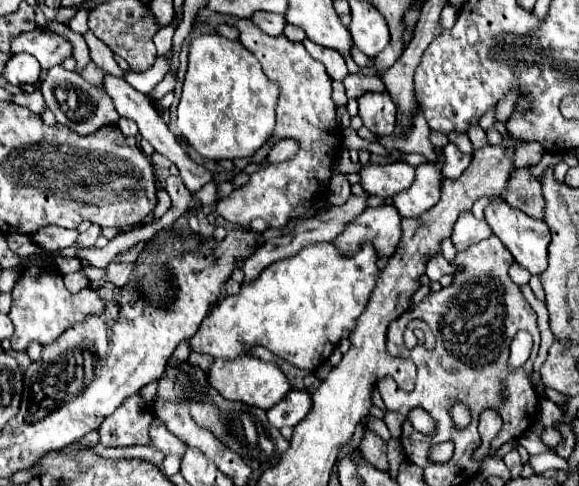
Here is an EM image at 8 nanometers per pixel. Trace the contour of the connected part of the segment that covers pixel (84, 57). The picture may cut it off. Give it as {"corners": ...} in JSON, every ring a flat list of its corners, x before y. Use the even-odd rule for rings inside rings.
{"corners":[[56,22,48,23,47,29,54,30,56,33,64,36,70,41,73,46,72,56,77,61,75,71,80,73,88,62,91,61,89,48,87,47,83,35,75,33,74,31,70,30,68,26,64,26,63,24,58,24]]}

